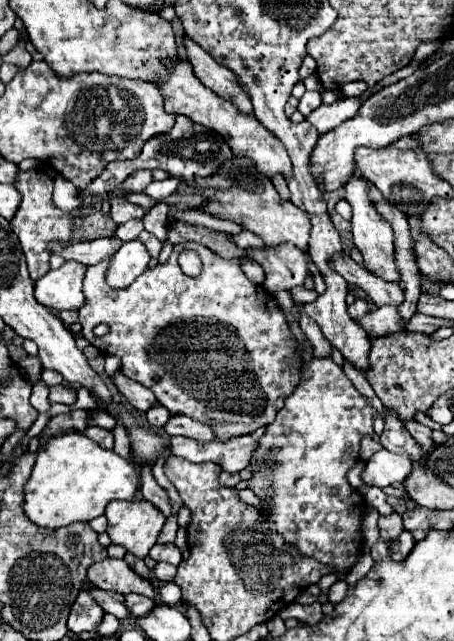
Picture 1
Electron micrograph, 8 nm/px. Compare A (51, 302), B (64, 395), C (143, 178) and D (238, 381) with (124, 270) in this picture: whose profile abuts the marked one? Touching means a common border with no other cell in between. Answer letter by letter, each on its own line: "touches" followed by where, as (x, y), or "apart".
A: apart
B: apart
C: apart
D: touches (123, 287)

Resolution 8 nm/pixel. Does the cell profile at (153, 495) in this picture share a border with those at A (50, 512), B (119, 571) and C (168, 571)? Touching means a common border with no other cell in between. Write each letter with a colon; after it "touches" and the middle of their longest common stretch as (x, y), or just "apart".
A: touches (139, 479)
B: apart
C: apart

